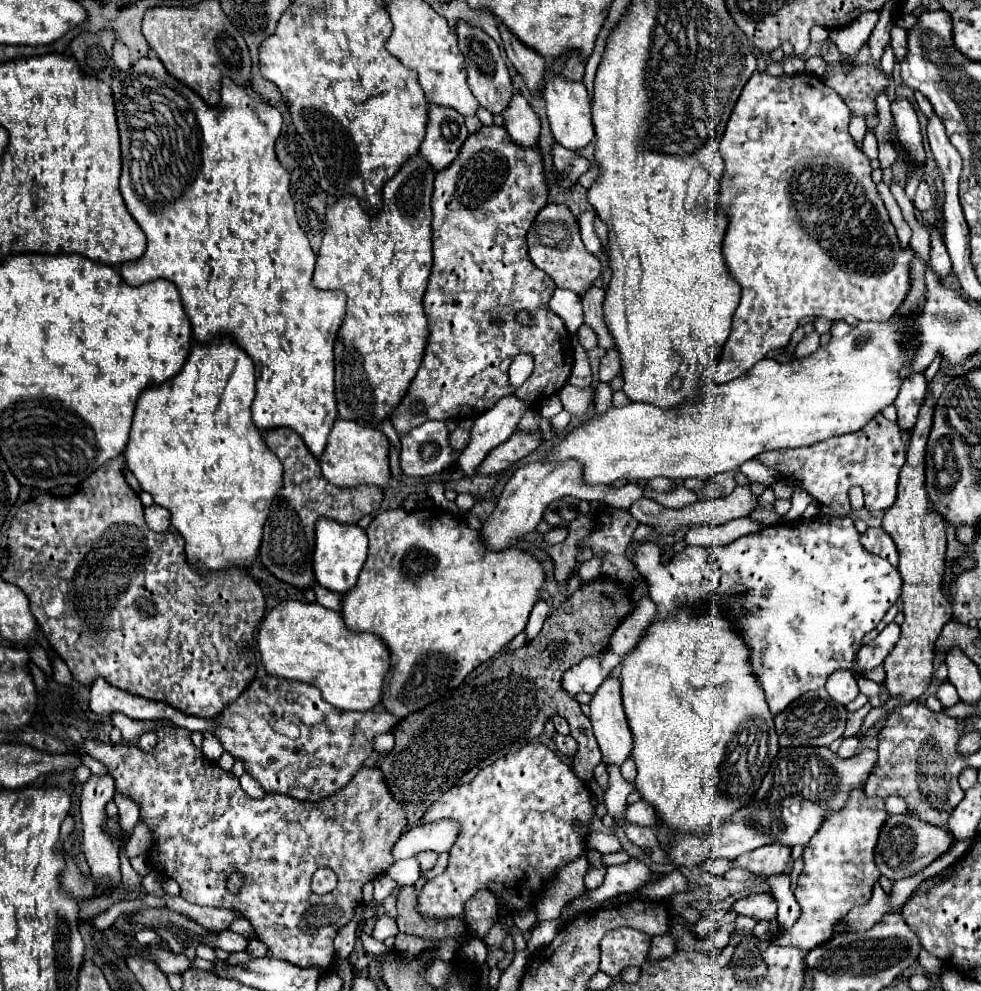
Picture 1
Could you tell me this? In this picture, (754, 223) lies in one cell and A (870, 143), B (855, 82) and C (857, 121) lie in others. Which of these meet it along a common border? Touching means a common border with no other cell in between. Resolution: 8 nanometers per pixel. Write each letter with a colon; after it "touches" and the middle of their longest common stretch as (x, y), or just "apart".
A: touches (863, 153)
B: touches (837, 94)
C: touches (850, 134)

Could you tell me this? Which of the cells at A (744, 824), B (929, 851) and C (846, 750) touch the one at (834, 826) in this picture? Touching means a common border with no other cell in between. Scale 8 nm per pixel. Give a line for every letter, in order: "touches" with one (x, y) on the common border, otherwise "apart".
A: touches (833, 812)
B: touches (875, 847)
C: apart

